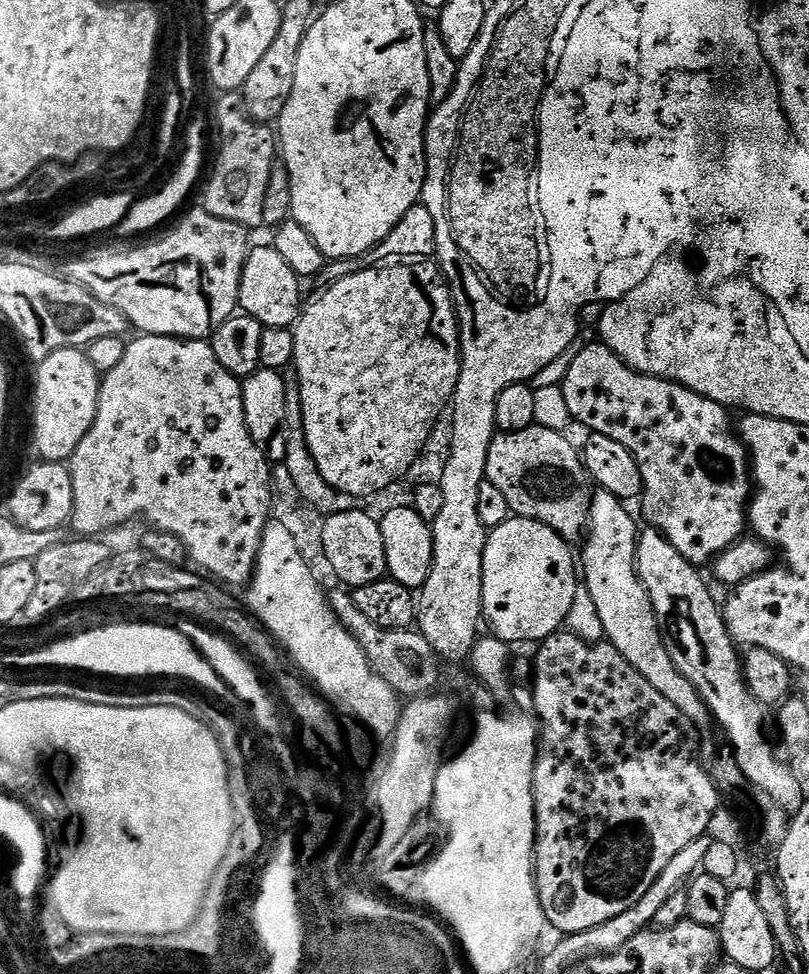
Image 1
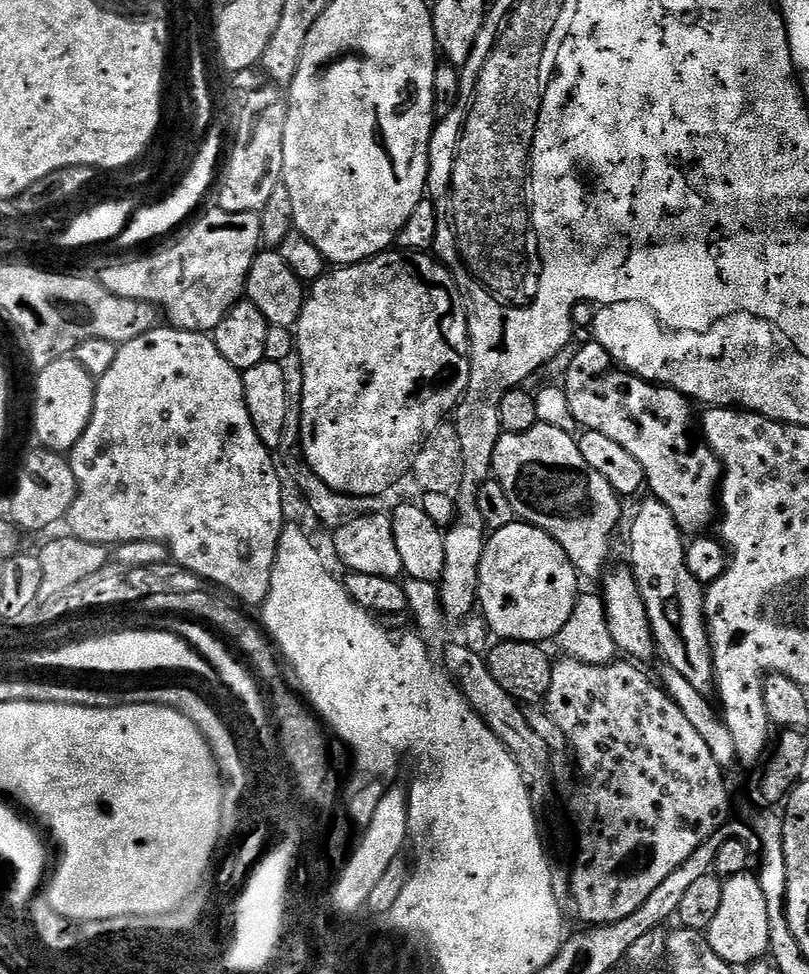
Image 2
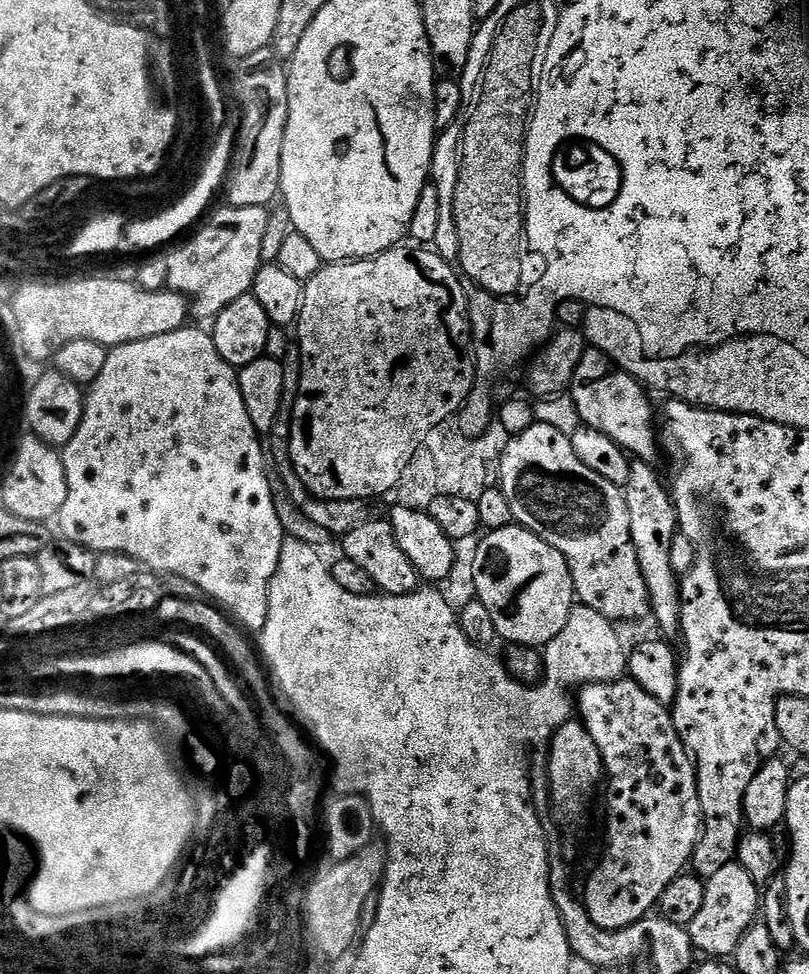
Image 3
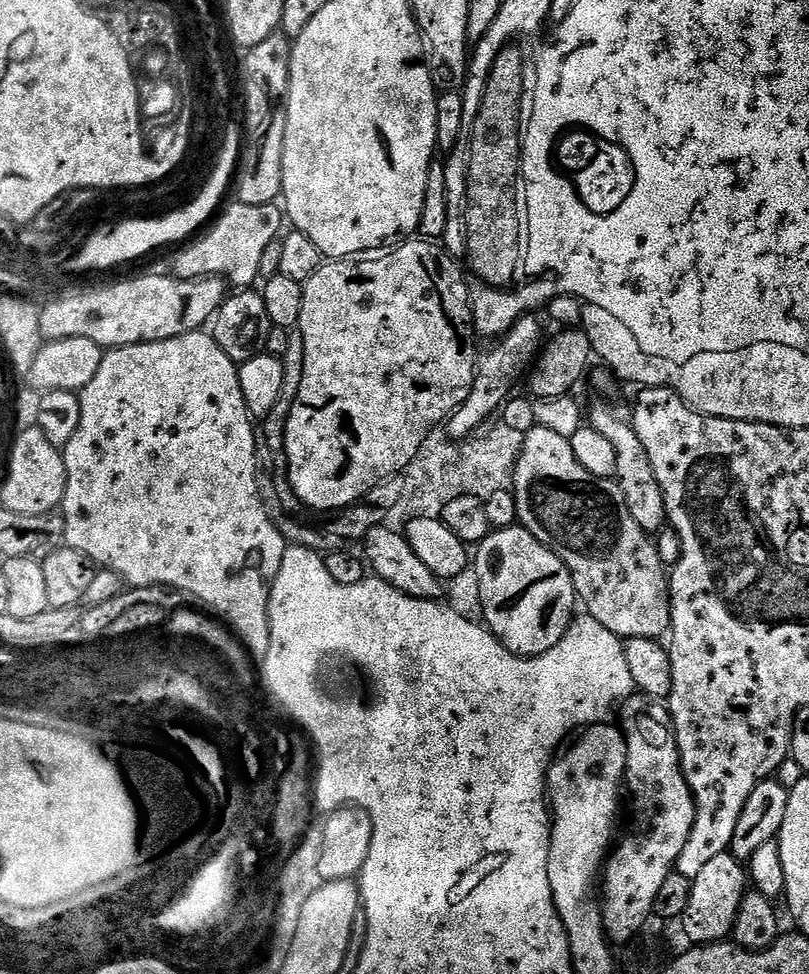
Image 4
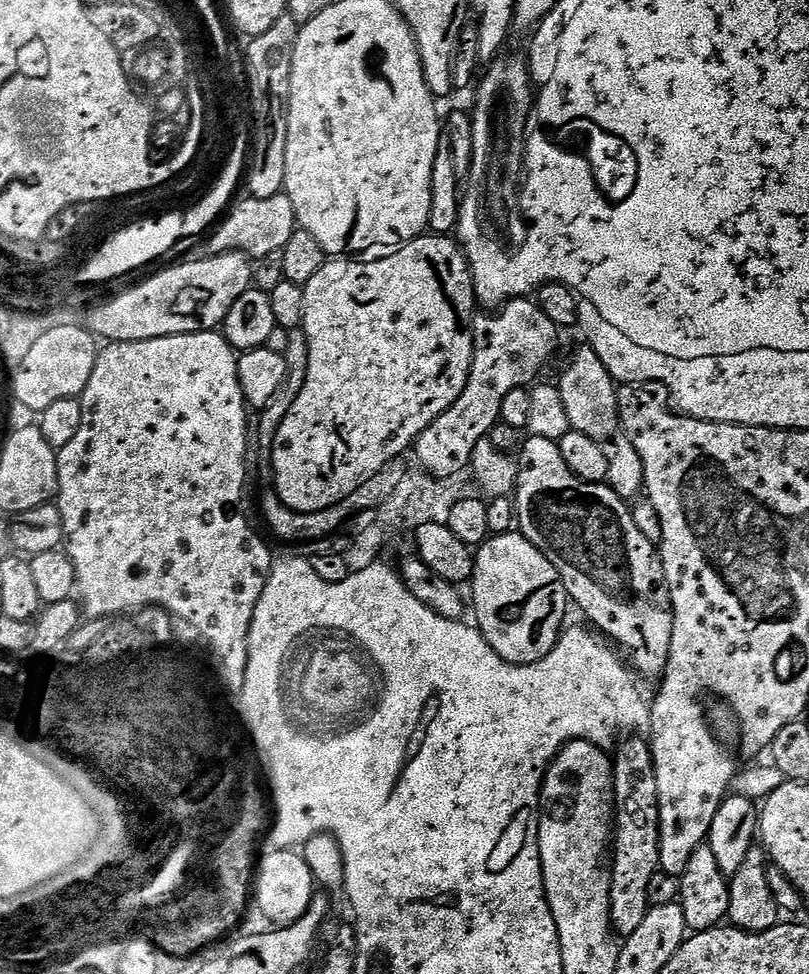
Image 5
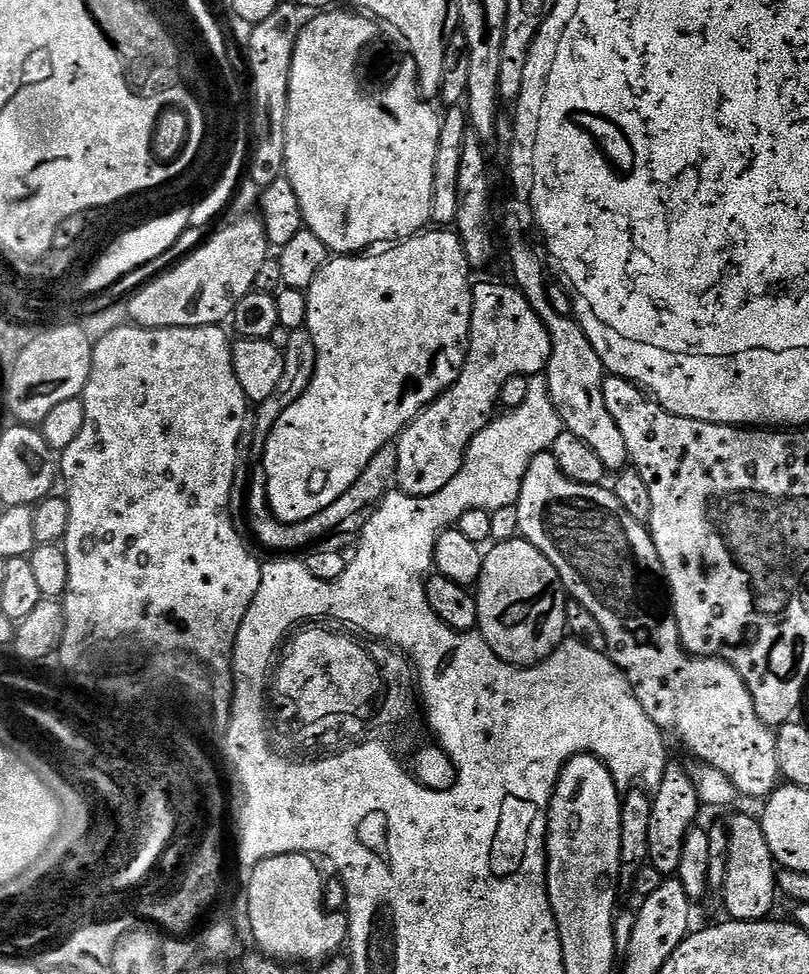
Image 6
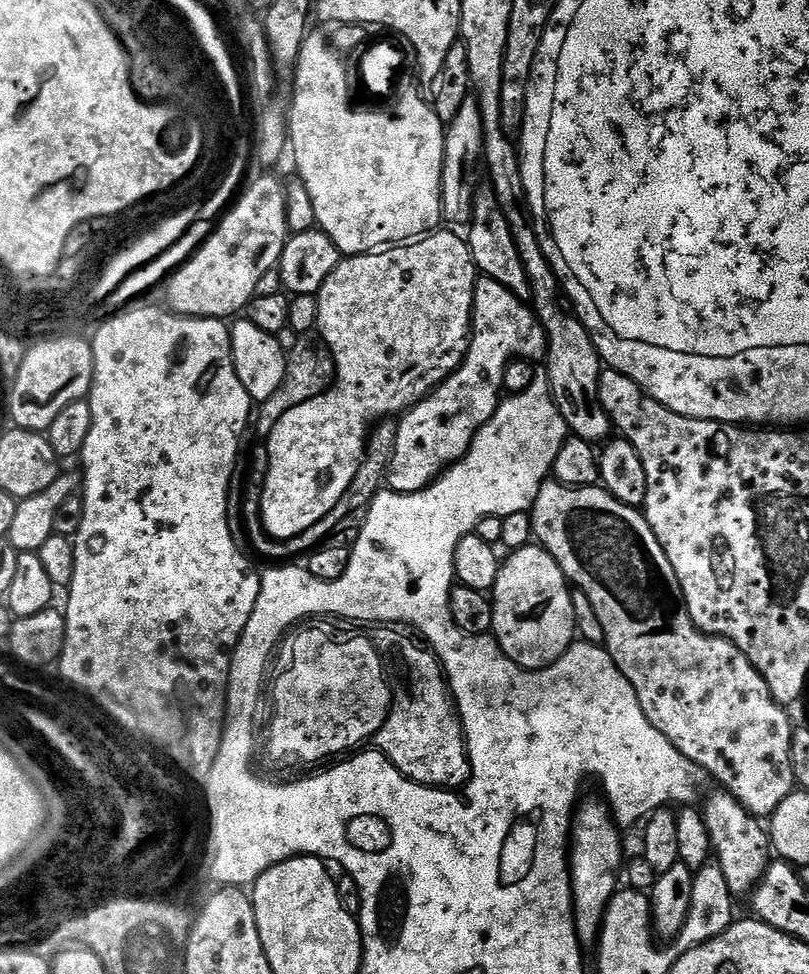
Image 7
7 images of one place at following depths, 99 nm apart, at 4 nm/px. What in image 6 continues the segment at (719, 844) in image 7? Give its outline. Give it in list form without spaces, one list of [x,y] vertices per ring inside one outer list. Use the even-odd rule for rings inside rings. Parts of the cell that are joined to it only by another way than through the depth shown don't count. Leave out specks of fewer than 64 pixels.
[[[736,816],[732,820],[732,829],[728,832],[728,852],[724,866],[724,908],[731,919],[742,922],[767,920],[776,908],[776,873],[778,865],[766,842],[759,819],[753,816]]]

